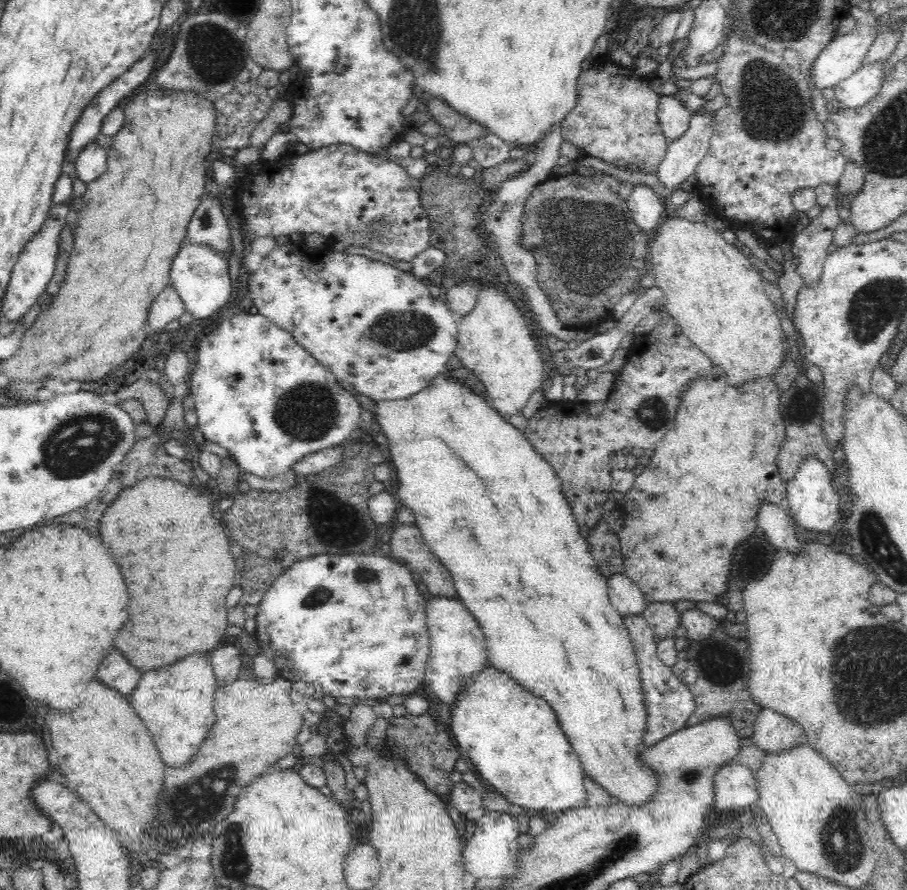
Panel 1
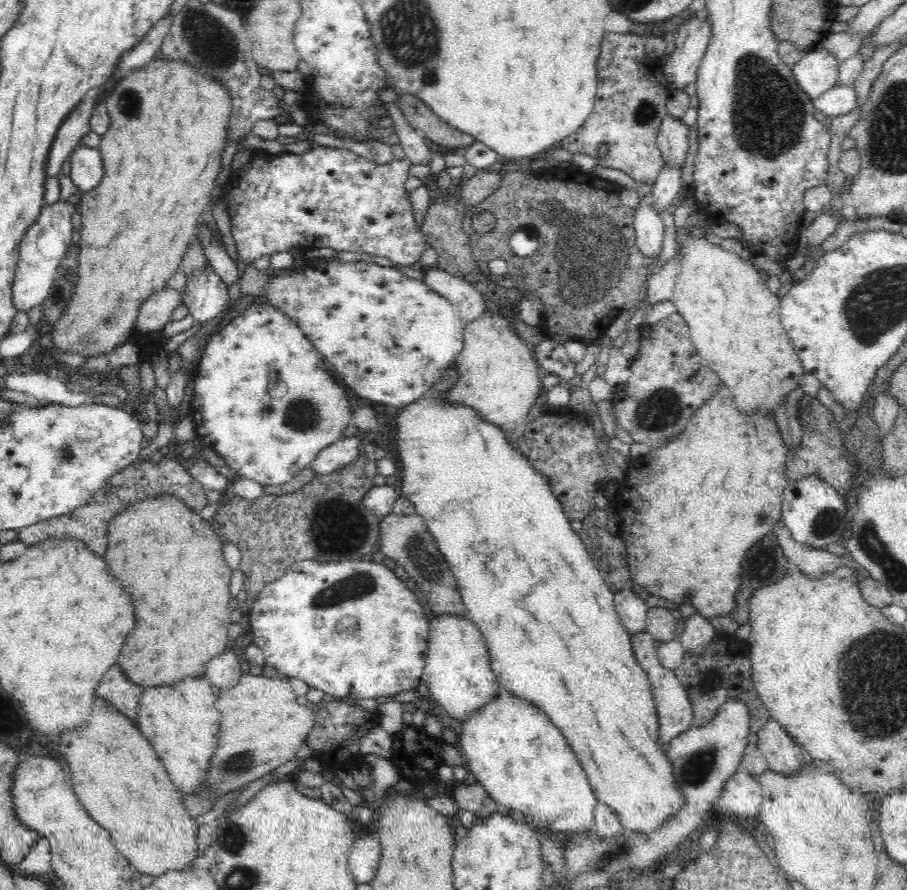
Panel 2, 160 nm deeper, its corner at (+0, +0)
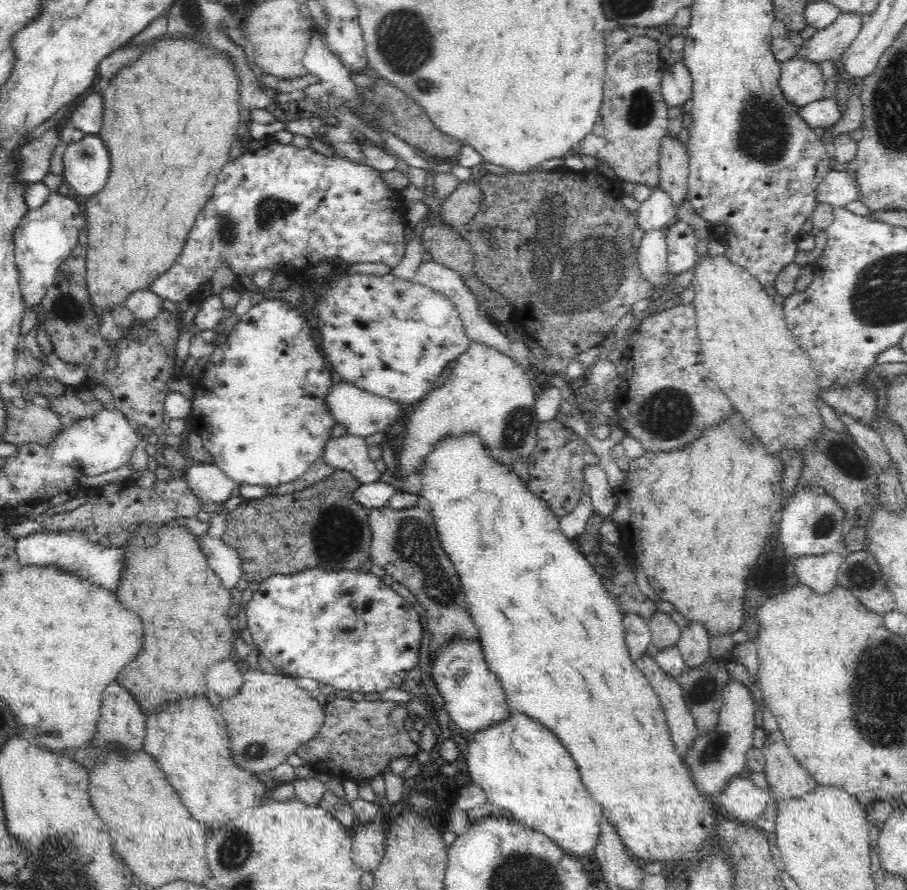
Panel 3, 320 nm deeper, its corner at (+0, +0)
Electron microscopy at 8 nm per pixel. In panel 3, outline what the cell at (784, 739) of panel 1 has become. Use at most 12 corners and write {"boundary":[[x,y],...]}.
{"boundary":[[780,730],[761,748],[769,805],[754,822],[776,833],[780,801],[804,797],[814,778],[790,755]]}

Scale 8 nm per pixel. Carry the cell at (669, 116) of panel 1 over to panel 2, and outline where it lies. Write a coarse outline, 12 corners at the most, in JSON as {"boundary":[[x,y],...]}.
{"boundary":[[668,114],[656,140],[664,166],[682,169],[688,127]]}

